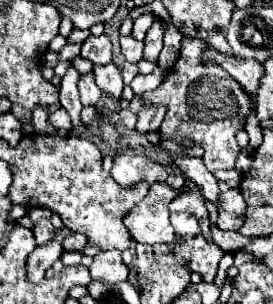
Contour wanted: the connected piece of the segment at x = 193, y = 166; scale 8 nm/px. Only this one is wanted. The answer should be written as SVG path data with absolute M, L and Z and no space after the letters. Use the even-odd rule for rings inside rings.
M174 158L174 164L186 174L186 178L190 178L196 186L202 188L202 194L206 200L220 204L218 202L218 196L220 196L218 180L212 172L206 170L200 158Z

